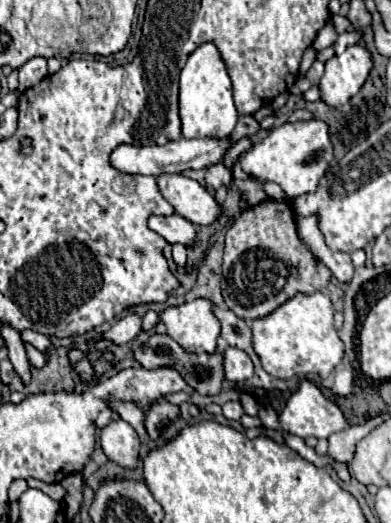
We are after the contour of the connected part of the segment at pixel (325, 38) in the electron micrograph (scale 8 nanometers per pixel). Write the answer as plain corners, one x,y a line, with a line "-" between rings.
326,24
322,30
320,30
320,34
316,36
316,40
314,40
314,48
316,50
322,50
322,48
328,48
328,46
332,46
334,42
336,42
336,38
338,38
338,32
336,32
336,28
332,26
332,24

